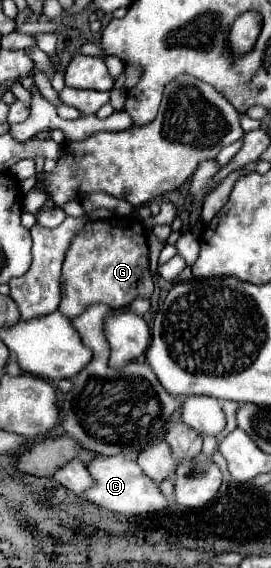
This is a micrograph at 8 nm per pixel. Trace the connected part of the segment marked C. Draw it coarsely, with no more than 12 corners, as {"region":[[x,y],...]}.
{"region":[[95,456],[81,498],[139,516],[167,508],[135,460]]}

